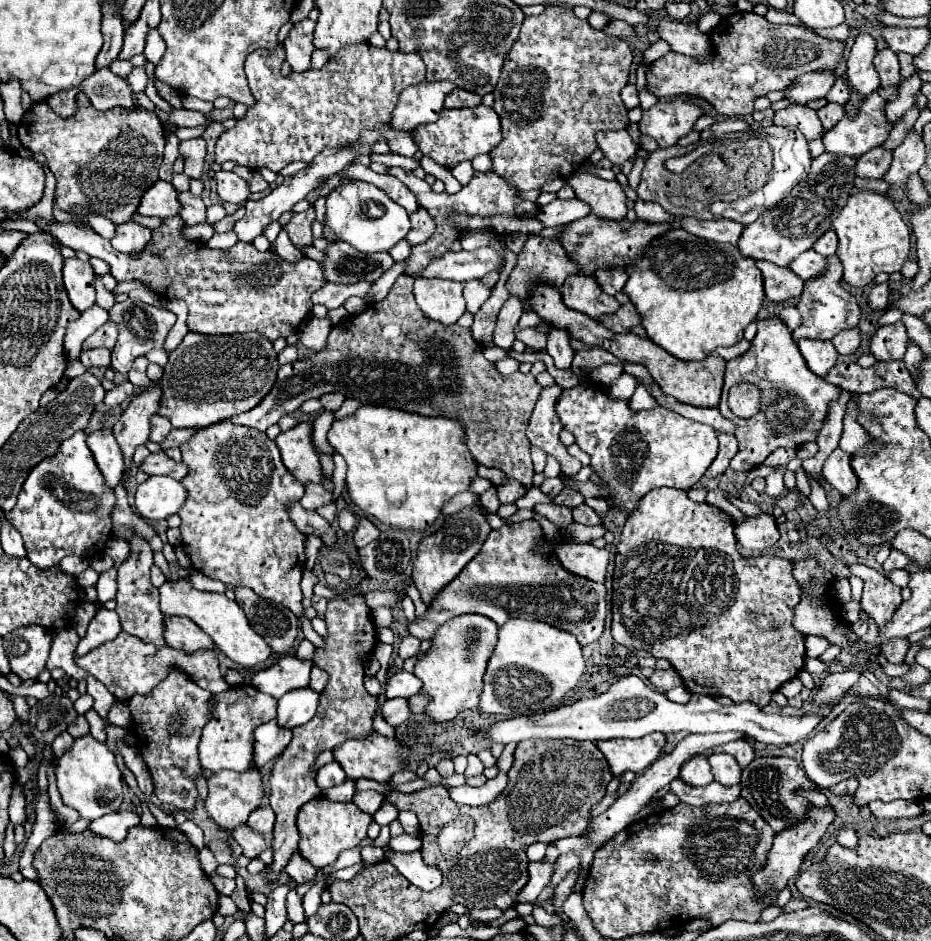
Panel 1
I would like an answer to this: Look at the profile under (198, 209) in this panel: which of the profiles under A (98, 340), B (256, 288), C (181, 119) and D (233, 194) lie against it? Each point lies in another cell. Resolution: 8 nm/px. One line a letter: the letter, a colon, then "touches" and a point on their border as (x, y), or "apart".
A: apart
B: touches (182, 219)
C: apart
D: apart

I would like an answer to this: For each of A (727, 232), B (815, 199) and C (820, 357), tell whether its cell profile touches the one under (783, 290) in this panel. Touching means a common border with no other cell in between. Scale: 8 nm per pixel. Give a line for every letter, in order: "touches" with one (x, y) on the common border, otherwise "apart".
A: apart
B: touches (772, 262)
C: apart

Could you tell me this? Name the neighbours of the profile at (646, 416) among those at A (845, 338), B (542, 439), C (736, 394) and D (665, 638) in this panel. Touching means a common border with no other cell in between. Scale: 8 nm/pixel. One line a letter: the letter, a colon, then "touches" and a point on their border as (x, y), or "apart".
A: apart
B: touches (555, 411)
C: apart
D: touches (654, 488)

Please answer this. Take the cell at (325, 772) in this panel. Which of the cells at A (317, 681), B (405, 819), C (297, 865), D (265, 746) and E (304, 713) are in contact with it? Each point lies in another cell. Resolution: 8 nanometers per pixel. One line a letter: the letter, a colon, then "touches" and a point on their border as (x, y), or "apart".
A: apart
B: apart
C: apart
D: apart
E: apart

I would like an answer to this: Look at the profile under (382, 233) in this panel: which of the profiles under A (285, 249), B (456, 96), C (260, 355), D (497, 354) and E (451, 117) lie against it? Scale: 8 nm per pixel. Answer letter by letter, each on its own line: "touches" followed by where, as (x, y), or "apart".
A: apart
B: apart
C: apart
D: apart
E: apart

